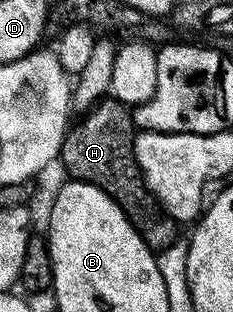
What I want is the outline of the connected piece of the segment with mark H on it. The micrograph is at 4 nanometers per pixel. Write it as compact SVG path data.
M103 97L79 119L82 120L78 124L75 122L67 130L66 138L62 143L60 164L62 163L63 169L70 174L67 176L79 183L96 185L101 191L108 193L108 197L112 197L112 201L116 201L116 205L120 205L120 209L128 217L128 221L136 229L136 233L140 233L140 237L150 246L151 251L161 253L164 249L171 247L179 238L178 230L180 227L173 217L166 212L165 207L159 203L157 197L151 193L146 185L145 177L142 176L142 170L136 161L136 153L134 152L136 128L131 108L119 99Z

